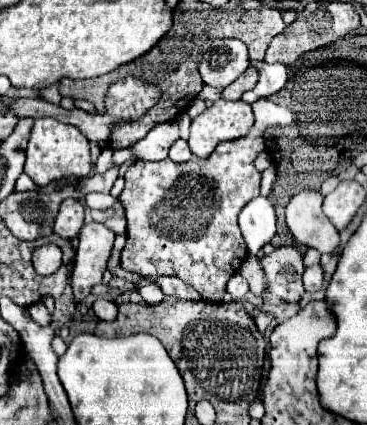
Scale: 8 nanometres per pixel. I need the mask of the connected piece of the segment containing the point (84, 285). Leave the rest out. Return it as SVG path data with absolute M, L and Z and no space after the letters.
M88 222L80 230L80 244L74 258L72 288L74 298L82 302L90 288L102 282L110 252L114 244L114 232L102 222Z

